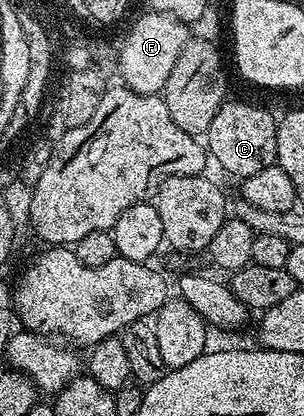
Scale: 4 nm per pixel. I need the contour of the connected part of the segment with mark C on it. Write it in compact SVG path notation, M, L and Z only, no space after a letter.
M226 99L224 104L219 106L219 114L211 121L207 133L207 152L213 160L225 172L230 172L236 178L244 178L251 174L259 174L259 170L267 170L272 164L277 163L277 122L278 117L272 116L265 108L257 104L248 104L245 100Z

